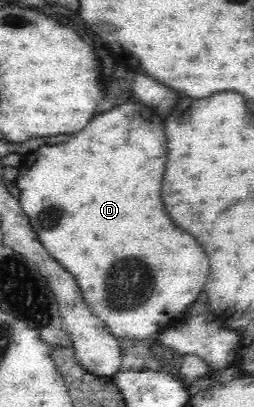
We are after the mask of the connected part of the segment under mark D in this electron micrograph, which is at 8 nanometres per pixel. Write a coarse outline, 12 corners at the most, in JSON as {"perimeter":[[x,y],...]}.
{"perimeter":[[128,102],[23,154],[20,204],[116,340],[208,278],[164,122]]}

